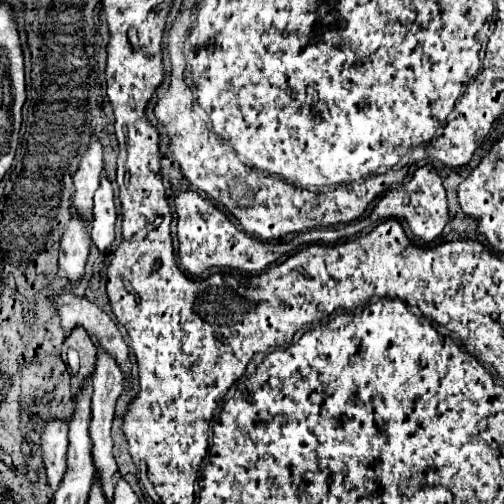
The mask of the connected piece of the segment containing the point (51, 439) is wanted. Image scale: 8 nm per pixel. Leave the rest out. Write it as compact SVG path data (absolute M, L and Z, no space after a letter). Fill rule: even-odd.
M48 418L42 430L42 460L48 474L48 484L52 490L58 488L64 472L66 472L66 448L68 448L68 422L64 418Z

